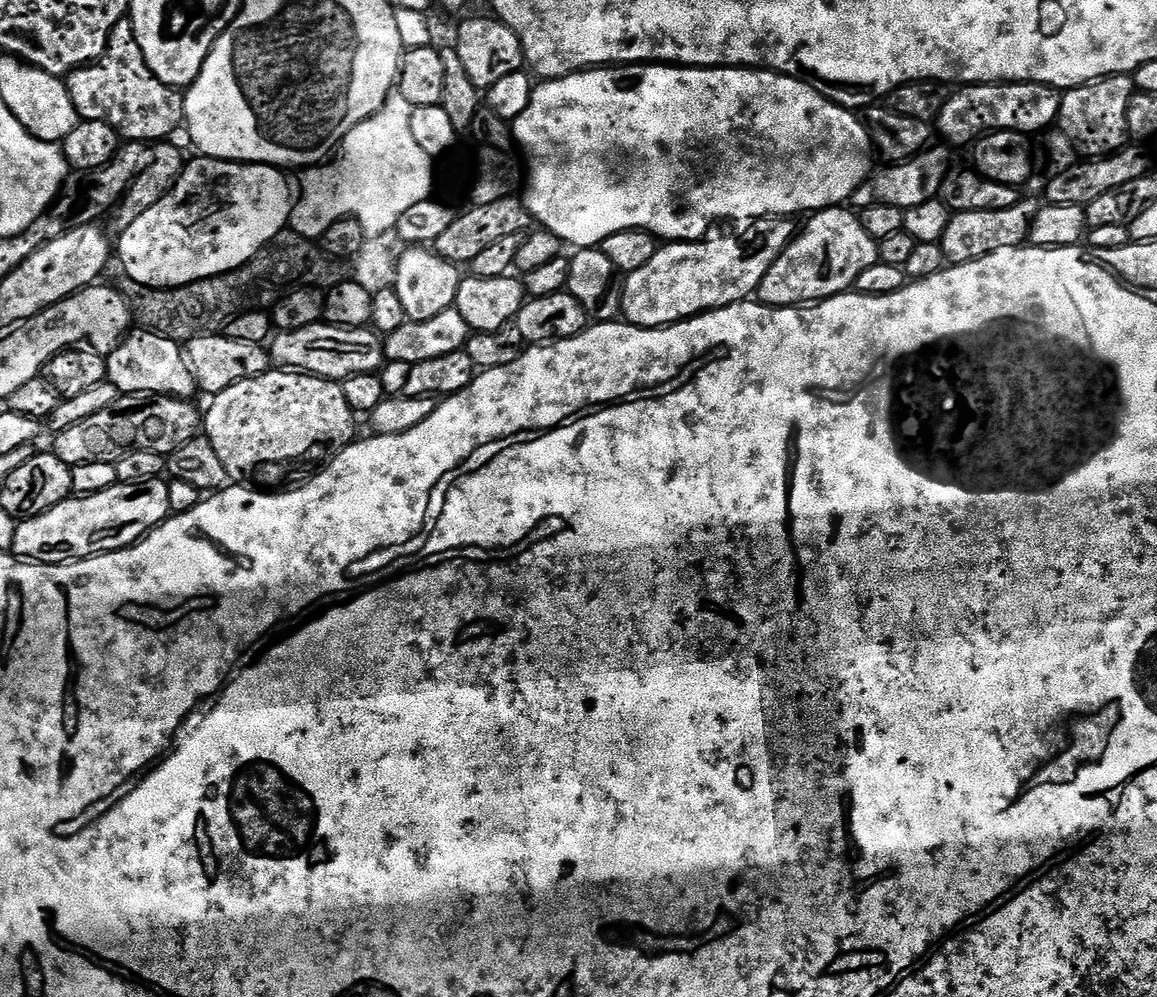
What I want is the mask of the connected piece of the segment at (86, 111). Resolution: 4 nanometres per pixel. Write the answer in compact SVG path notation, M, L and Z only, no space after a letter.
M125 18L118 22L118 26L114 26L114 30L108 39L108 45L104 51L103 56L96 61L95 64L86 64L82 68L75 68L73 72L69 72L66 77L68 86L68 93L76 107L76 114L80 120L97 120L98 122L106 122L112 127L115 132L119 132L121 137L128 142L164 142L169 139L168 136L176 127L181 127L184 124L184 97L175 88L169 88L167 84L162 83L161 80L154 75L150 70L150 66L146 66L146 58L142 58L142 46L138 46L138 38L134 38L134 26L131 19Z

